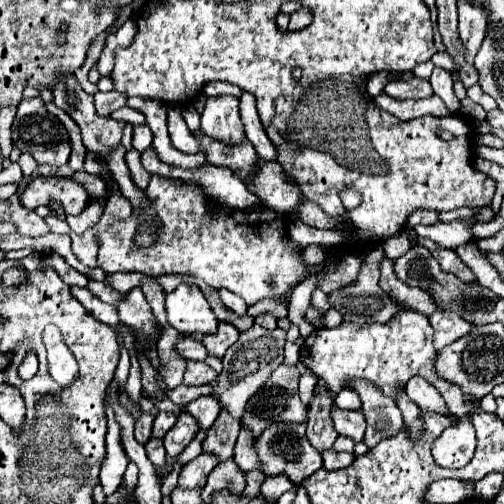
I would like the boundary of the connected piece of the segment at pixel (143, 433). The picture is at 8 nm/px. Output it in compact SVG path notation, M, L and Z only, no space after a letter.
M148 410L148 412L142 412L140 418L136 420L136 430L134 430L134 436L140 444L146 444L150 440L150 432L152 432L152 422L154 422L154 412Z

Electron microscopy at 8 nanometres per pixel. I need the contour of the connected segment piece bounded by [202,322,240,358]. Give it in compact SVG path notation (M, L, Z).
M220 322L220 324L218 324L218 330L216 330L214 334L204 336L202 344L206 346L206 350L208 350L210 354L222 358L224 352L238 340L238 334L240 334L240 332L238 332L234 326L226 324L226 322Z

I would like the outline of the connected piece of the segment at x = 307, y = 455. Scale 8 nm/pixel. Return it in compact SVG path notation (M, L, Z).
M274 422L270 428L266 428L260 436L254 438L254 448L260 460L260 470L266 476L286 474L296 486L300 486L304 478L308 478L310 474L322 468L320 452L306 438L306 422L302 424L276 424Z

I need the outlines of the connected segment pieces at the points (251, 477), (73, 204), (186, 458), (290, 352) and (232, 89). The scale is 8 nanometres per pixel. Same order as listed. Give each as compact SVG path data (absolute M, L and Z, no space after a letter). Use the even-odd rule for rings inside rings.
M250 470L250 472L244 472L244 478L246 478L246 492L244 492L244 496L256 498L260 494L260 486L264 482L264 474L260 470Z
M36 176L20 196L22 206L34 210L38 206L46 206L52 200L58 200L66 214L78 216L90 202L88 192L74 178L58 178L58 176Z
M200 430L198 434L196 434L196 438L186 446L186 450L182 452L182 456L180 456L180 460L186 464L186 462L190 462L190 460L194 460L200 452L202 452L202 440L206 438L206 430Z
M287 342L284 348L284 364L295 365L300 361L300 347L295 343Z
M210 82L208 83L204 89L203 93L206 94L207 97L211 96L219 96L222 94L232 94L233 96L241 96L241 89L235 85L232 85L229 82Z

